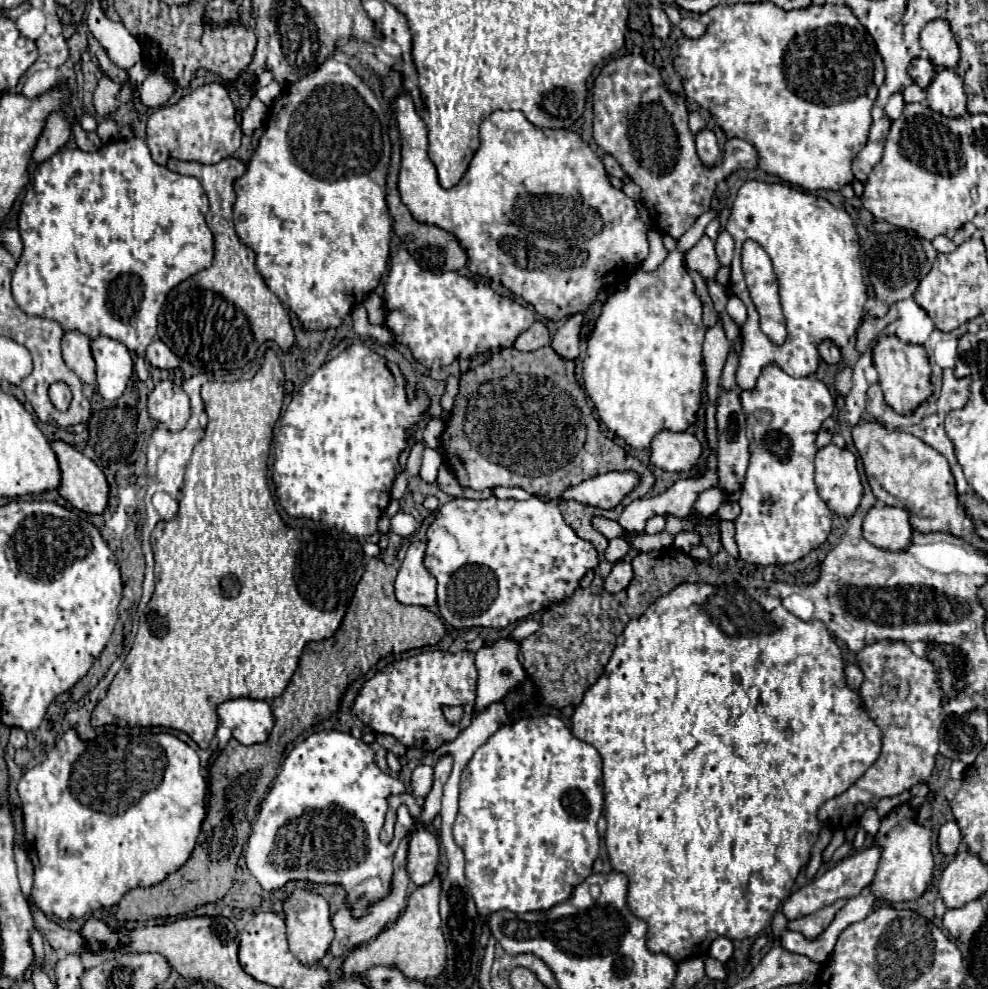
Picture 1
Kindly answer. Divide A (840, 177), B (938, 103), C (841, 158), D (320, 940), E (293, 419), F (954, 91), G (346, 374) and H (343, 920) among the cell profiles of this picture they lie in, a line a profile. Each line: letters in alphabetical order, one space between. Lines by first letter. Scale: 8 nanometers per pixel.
A C
B F
D
E G
H

